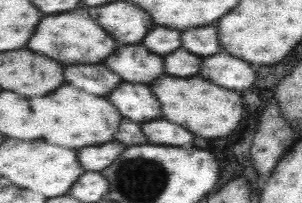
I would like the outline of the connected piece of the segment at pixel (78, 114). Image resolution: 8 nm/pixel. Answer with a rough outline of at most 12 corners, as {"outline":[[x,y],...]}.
{"outline":[[62,85],[28,101],[40,137],[106,143],[122,121],[106,99]]}

